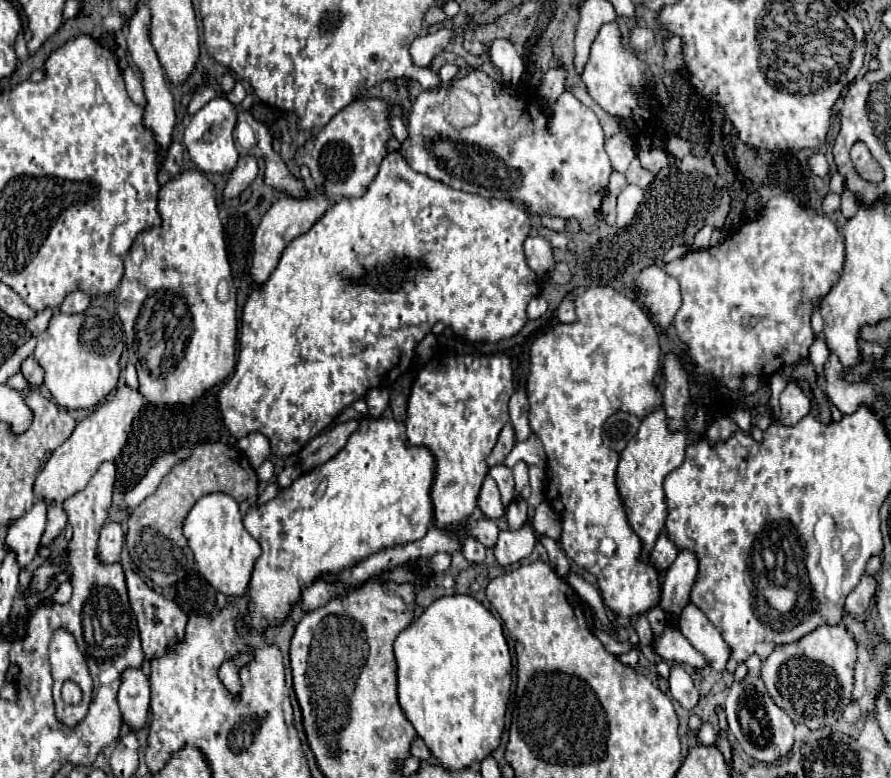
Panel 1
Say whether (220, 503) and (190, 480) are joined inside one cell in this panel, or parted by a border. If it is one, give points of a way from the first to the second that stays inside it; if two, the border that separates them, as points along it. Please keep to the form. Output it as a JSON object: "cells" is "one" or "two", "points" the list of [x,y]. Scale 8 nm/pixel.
{"cells":"two","points":[[194,564],[193,553],[183,534],[184,521],[189,510],[193,508],[199,498],[203,498],[207,494],[225,493],[232,496],[238,503]]}

